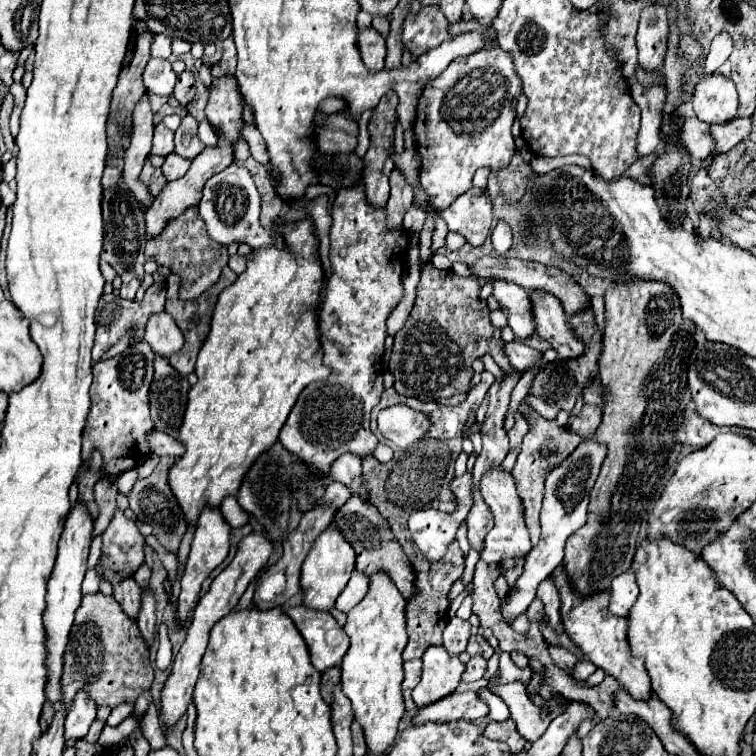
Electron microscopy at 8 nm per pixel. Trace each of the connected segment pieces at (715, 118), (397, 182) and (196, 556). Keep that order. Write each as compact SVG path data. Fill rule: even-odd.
M704 69L698 73L698 83L694 87L692 93L692 105L694 105L694 113L700 121L704 123L722 123L722 121L730 121L732 117L736 117L736 109L738 109L738 93L734 83L720 75L720 73L704 73Z
M394 169L390 173L390 199L388 199L388 217L392 217L392 225L400 225L404 219L404 213L408 211L408 207L414 201L414 191L410 189L410 185L404 181L400 169Z
M204 509L204 513L200 513L200 519L198 519L198 527L194 531L194 541L192 541L192 547L190 547L190 555L188 555L188 561L186 561L186 571L180 579L182 583L182 593L178 597L178 619L184 623L190 613L196 609L198 605L198 599L200 599L200 589L202 589L202 583L206 581L206 577L226 559L228 555L228 549L230 549L230 527L228 523L224 521L222 513L218 509Z

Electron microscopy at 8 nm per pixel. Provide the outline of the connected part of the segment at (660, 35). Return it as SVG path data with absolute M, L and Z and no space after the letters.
M648 5L640 15L638 27L638 61L646 73L660 71L668 49L668 17L664 5Z

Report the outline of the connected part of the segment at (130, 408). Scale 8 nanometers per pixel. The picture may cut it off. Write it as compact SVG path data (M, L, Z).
M146 341L134 343L132 347L136 351L124 351L120 357L110 357L94 363L94 381L90 387L92 407L82 433L82 459L90 461L92 449L100 449L104 457L104 467L102 473L86 471L78 483L80 499L88 505L92 517L98 515L98 507L92 495L94 483L104 475L120 475L126 469L136 469L150 455L146 433L154 427L148 411L148 389L154 375L154 353Z

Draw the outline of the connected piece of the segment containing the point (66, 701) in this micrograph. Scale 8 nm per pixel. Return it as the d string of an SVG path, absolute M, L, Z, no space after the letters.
M90 593L82 597L70 639L64 651L64 671L60 677L62 705L70 711L78 691L86 691L96 707L108 705L110 709L120 703L134 703L154 681L150 663L150 647L144 641L138 623L130 619L122 605L104 593Z

